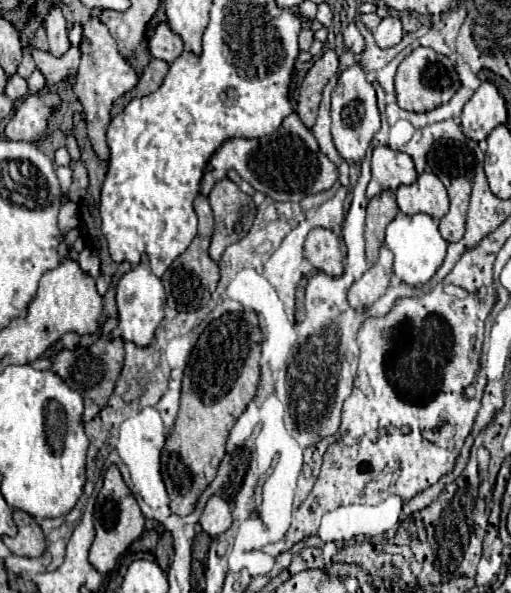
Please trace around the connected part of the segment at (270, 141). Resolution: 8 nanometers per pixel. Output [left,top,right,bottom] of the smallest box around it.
[202,112,338,202]

